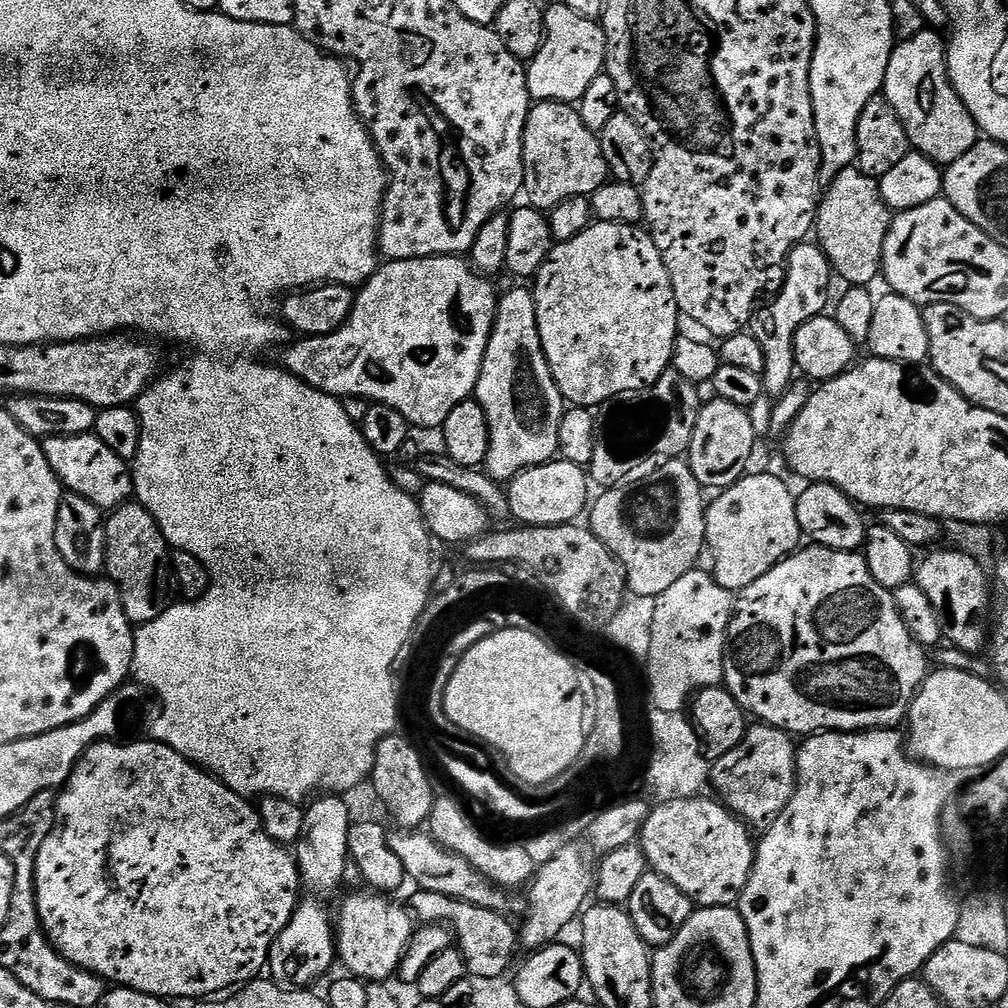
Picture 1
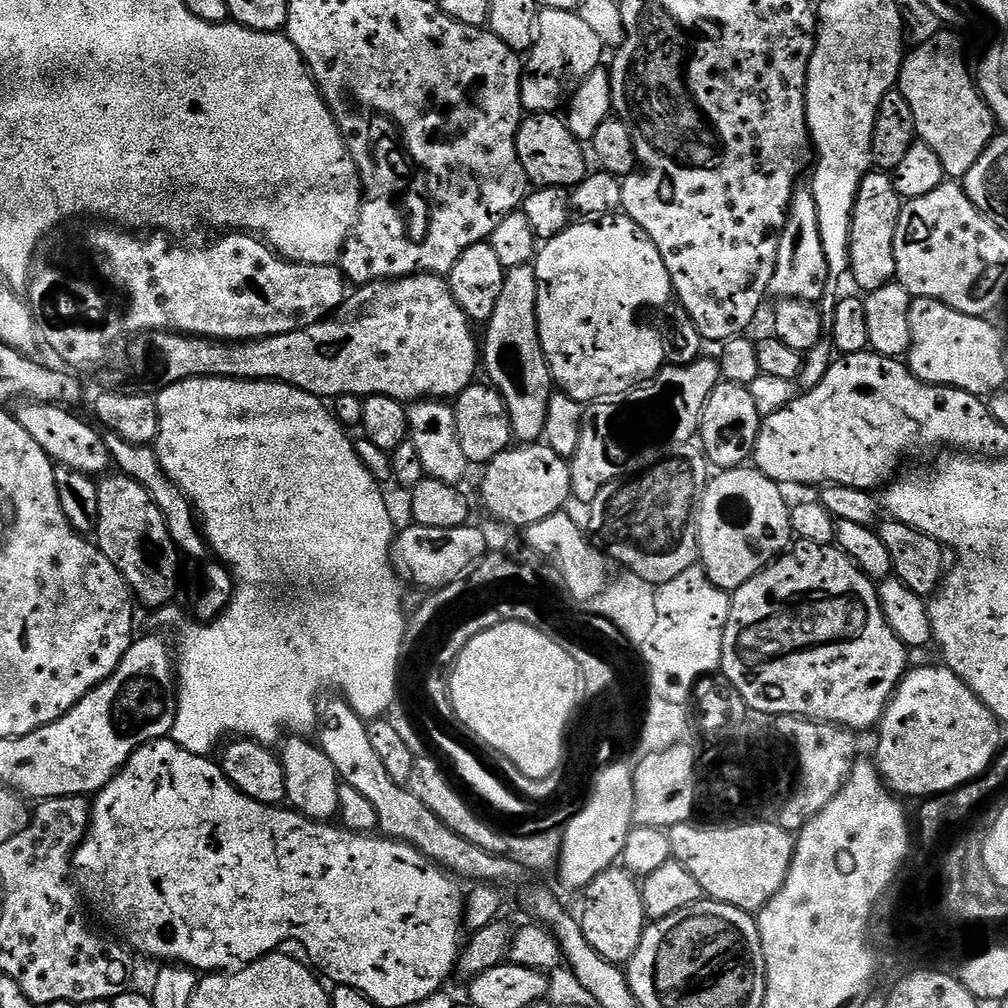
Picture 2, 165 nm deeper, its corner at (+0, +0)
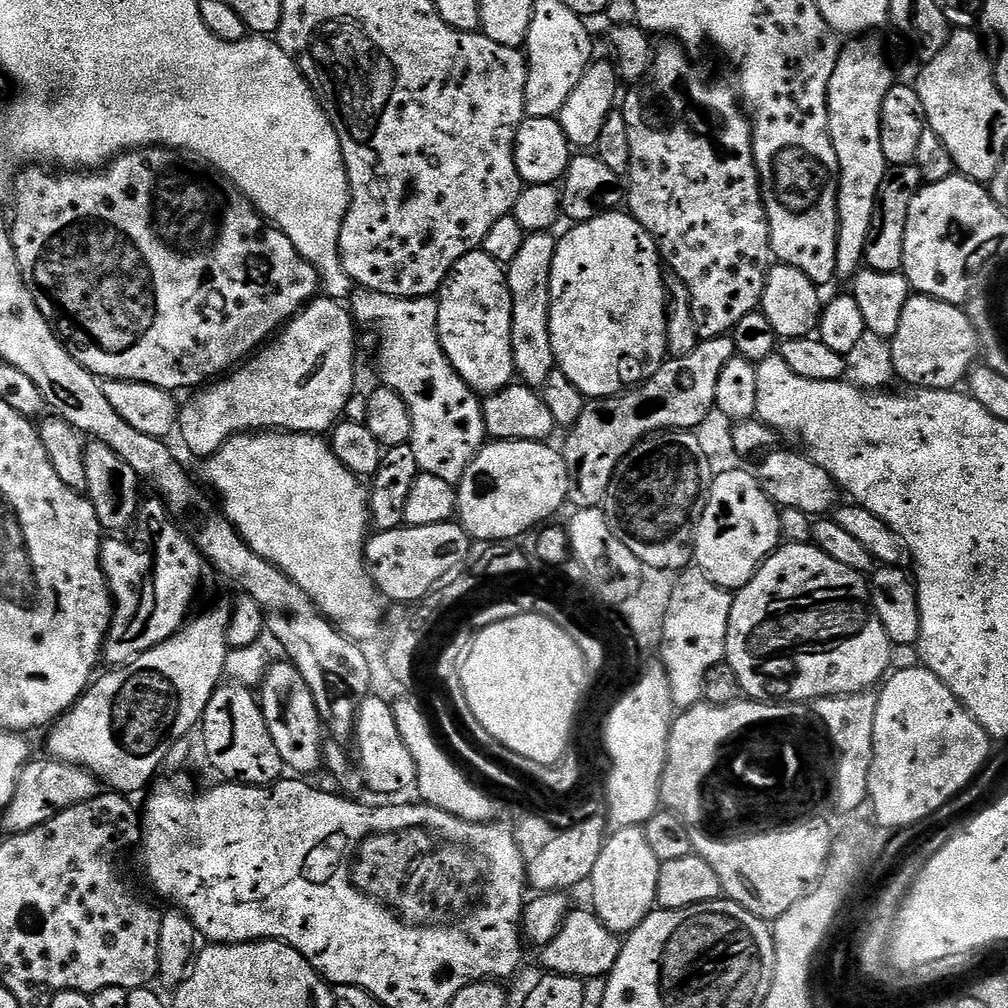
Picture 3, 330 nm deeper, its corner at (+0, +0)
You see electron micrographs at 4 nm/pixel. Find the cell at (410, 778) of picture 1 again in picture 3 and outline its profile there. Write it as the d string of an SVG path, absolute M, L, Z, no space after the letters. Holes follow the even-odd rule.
M369 694L360 702L356 711L356 730L354 733L355 759L358 761L358 776L372 792L384 796L380 798L396 798L399 792L411 789L416 782L416 763L414 754L406 746L402 734L398 734L398 722L392 713L392 704L375 694Z

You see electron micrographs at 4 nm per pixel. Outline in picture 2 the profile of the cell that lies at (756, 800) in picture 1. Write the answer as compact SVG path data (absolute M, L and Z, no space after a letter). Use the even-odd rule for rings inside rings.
M777 716L782 728L788 728L797 736L797 744L801 745L801 756L804 764L804 784L800 795L793 804L777 811L776 822L782 829L793 834L799 833L807 820L824 811L829 802L842 790L844 783L850 778L852 767L856 765L860 744L856 741L857 733L840 724L821 724L818 720L806 720L800 716Z

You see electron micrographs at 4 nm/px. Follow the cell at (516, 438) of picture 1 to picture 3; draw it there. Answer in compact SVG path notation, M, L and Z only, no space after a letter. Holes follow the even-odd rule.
M551 231L534 232L525 235L522 250L518 250L514 262L507 265L508 289L512 295L512 349L516 376L529 386L542 386L546 378L556 368L554 350L550 346L550 326L548 325L548 307L550 306L550 270L556 253L557 237Z

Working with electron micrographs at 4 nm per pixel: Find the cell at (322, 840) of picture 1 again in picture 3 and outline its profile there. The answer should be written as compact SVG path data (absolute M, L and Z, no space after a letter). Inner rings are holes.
M290 662L283 663L267 665L258 688L260 709L266 718L266 730L270 730L270 738L274 738L278 754L282 754L285 769L297 777L308 778L311 772L321 771L326 733L306 678Z

